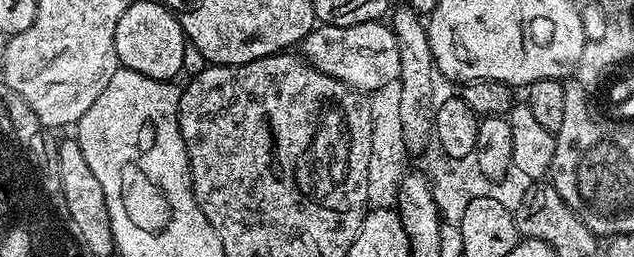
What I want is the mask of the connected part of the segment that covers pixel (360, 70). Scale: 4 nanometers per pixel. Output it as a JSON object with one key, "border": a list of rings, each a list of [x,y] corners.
{"border":[[[383,21],[359,22],[349,26],[320,24],[313,28],[302,43],[303,57],[317,66],[326,76],[334,76],[347,86],[361,92],[380,90],[383,86],[399,83],[402,60],[398,40],[391,25]]]}

